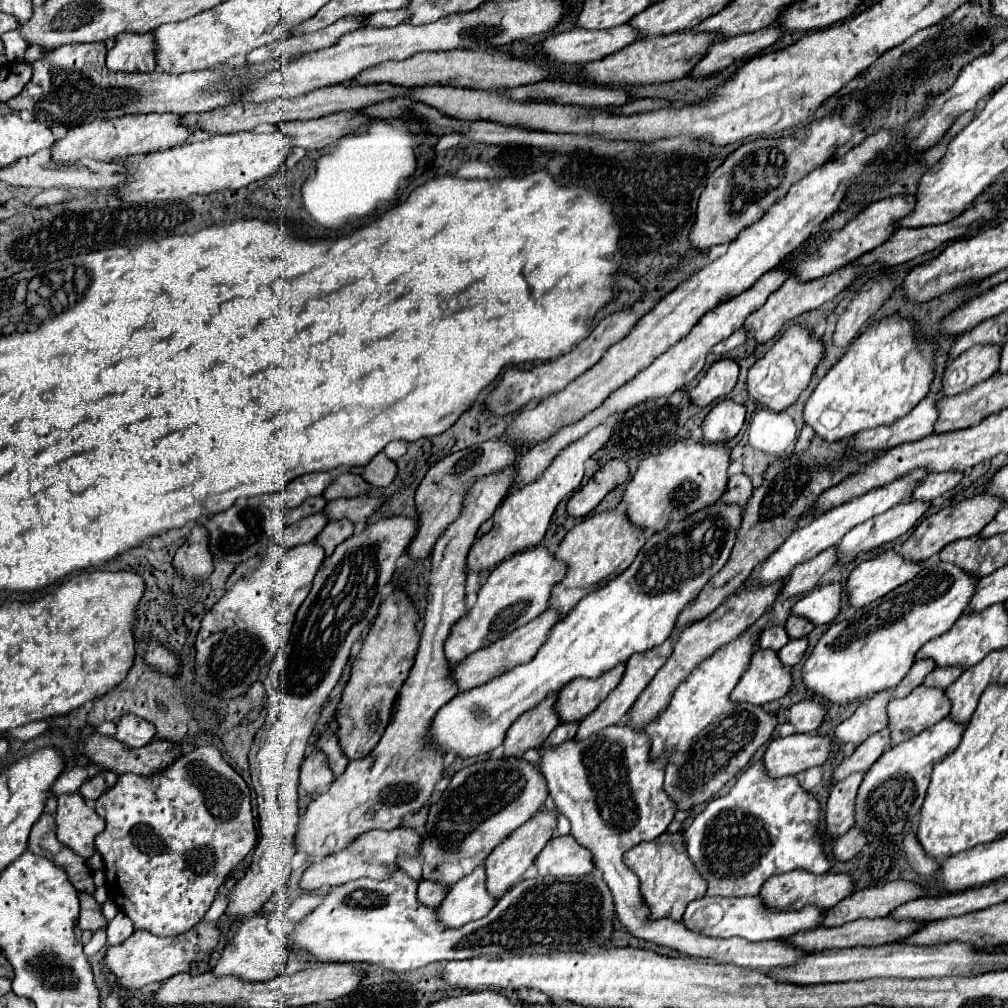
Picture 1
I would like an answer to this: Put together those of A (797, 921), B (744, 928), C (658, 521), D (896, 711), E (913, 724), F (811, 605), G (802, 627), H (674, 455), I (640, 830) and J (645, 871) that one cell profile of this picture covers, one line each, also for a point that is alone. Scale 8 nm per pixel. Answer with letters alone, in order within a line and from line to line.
A B
C H
D E
F
G
I
J

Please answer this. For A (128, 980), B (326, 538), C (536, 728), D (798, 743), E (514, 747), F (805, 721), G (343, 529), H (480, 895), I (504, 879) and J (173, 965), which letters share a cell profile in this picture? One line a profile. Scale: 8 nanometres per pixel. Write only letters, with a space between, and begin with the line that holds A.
A J
B G
C E
D
F
H
I

